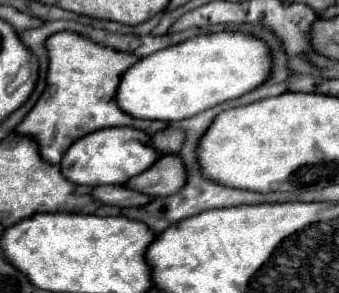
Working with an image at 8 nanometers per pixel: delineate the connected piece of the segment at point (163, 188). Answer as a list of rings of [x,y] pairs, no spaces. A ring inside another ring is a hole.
[[[166,154],[160,156],[156,164],[152,164],[148,170],[132,178],[126,184],[126,188],[132,188],[150,198],[158,198],[158,196],[176,194],[184,186],[184,180],[186,180],[186,172],[182,160],[174,154]]]

